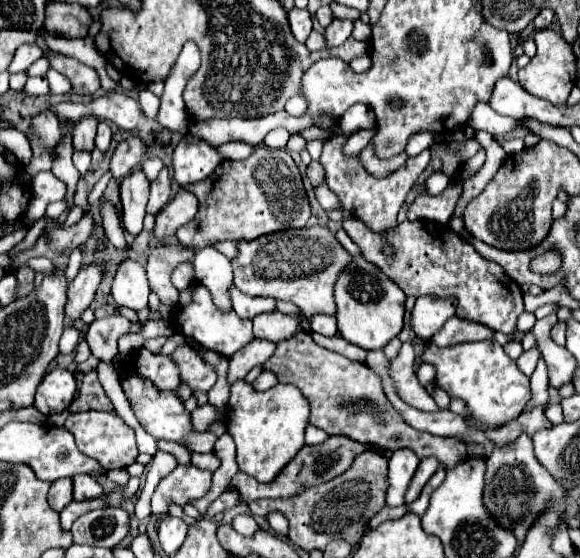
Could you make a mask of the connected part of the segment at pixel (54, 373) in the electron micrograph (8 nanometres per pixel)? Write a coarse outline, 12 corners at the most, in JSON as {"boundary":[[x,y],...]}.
{"boundary":[[56,367],[38,385],[34,407],[62,413],[76,393],[74,375]]}

